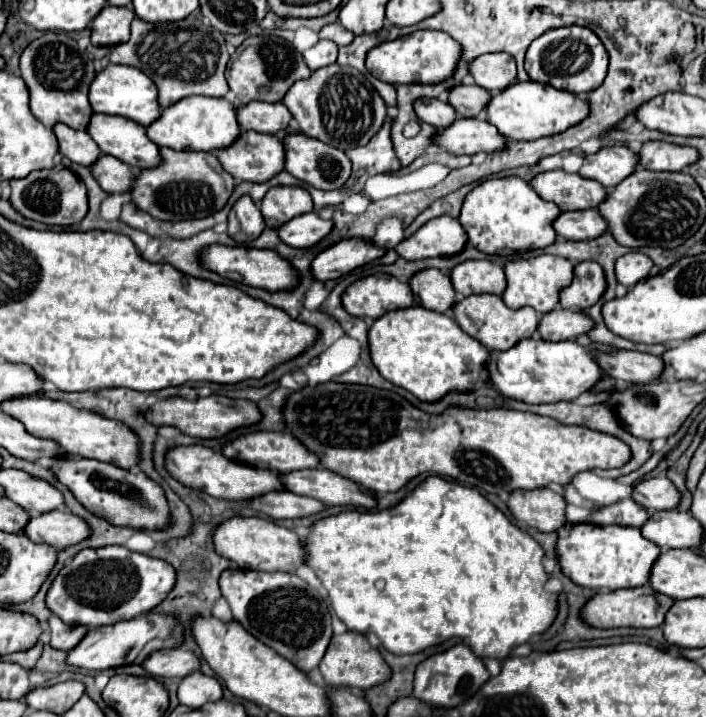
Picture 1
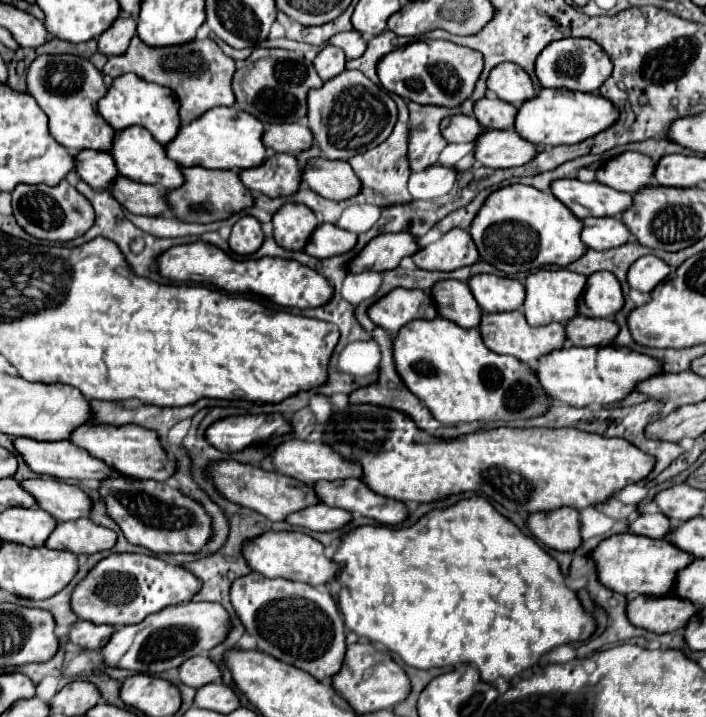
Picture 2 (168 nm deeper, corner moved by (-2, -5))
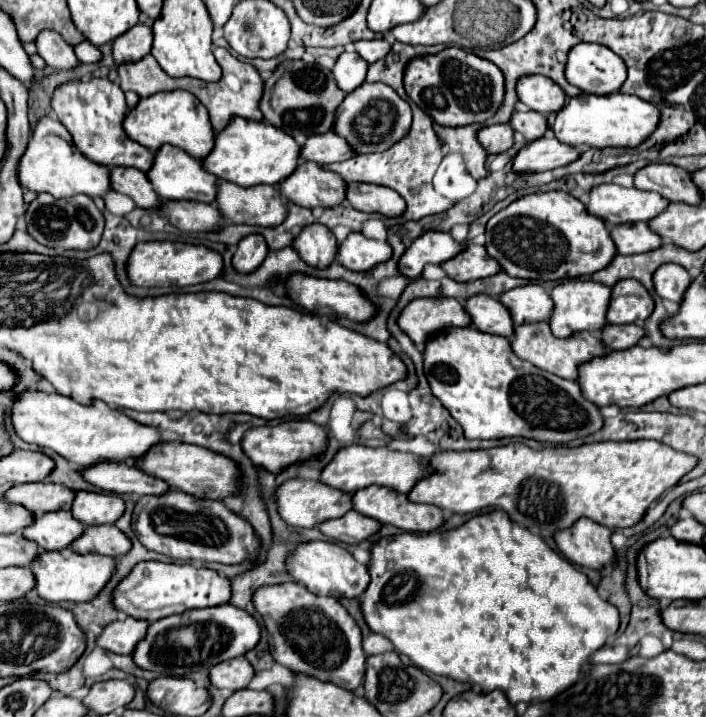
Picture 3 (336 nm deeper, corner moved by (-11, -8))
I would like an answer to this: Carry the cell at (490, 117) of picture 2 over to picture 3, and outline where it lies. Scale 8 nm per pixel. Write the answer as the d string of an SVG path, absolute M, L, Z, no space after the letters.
M532 110L514 112L512 118L510 118L510 126L512 126L512 130L524 134L524 138L528 142L532 142L532 140L536 140L536 138L546 134L548 118L544 114L540 114L540 112L532 112Z

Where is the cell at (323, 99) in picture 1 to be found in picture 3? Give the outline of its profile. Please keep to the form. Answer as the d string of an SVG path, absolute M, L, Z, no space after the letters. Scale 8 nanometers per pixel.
M362 82L362 86L348 92L344 96L344 102L336 108L334 132L340 134L356 154L372 154L394 146L396 140L408 134L410 124L412 112L406 100L402 100L392 88L382 82Z

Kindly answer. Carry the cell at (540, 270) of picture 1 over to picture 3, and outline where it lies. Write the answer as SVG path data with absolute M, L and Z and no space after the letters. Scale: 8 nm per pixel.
M564 280L552 288L550 298L554 302L552 320L548 320L550 330L558 338L566 338L576 330L600 330L606 324L606 308L610 302L610 286L592 280Z

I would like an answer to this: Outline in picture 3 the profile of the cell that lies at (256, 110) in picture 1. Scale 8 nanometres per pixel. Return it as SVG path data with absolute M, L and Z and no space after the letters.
M324 132L324 134L314 134L312 138L306 138L306 142L300 148L298 164L312 160L312 162L324 166L330 162L348 160L352 156L354 156L354 152L344 138L340 138L336 132Z

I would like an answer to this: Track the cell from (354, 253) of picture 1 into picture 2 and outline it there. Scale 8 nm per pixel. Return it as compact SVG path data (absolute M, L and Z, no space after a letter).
M383 233L371 239L371 243L351 261L349 271L389 271L395 269L403 257L415 255L421 247L411 233Z

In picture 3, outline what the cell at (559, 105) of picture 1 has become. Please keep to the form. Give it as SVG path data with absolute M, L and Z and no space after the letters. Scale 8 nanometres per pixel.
M612 92L608 96L580 94L564 104L564 110L556 112L548 120L548 130L564 144L576 148L606 148L606 146L628 146L634 148L644 142L658 124L658 108L638 96L626 96Z

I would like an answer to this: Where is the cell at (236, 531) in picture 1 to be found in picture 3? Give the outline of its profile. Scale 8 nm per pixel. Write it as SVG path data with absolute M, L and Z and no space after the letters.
M302 542L298 548L290 552L286 558L286 570L288 574L298 582L304 584L310 592L318 596L334 596L334 598L356 598L364 592L364 588L370 582L368 570L364 564L358 564L350 552L340 548L332 542Z

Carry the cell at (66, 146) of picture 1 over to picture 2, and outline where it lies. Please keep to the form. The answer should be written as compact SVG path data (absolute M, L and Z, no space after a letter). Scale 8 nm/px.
M81 151L75 161L75 171L89 187L103 191L107 191L115 177L119 177L113 157L103 151Z

